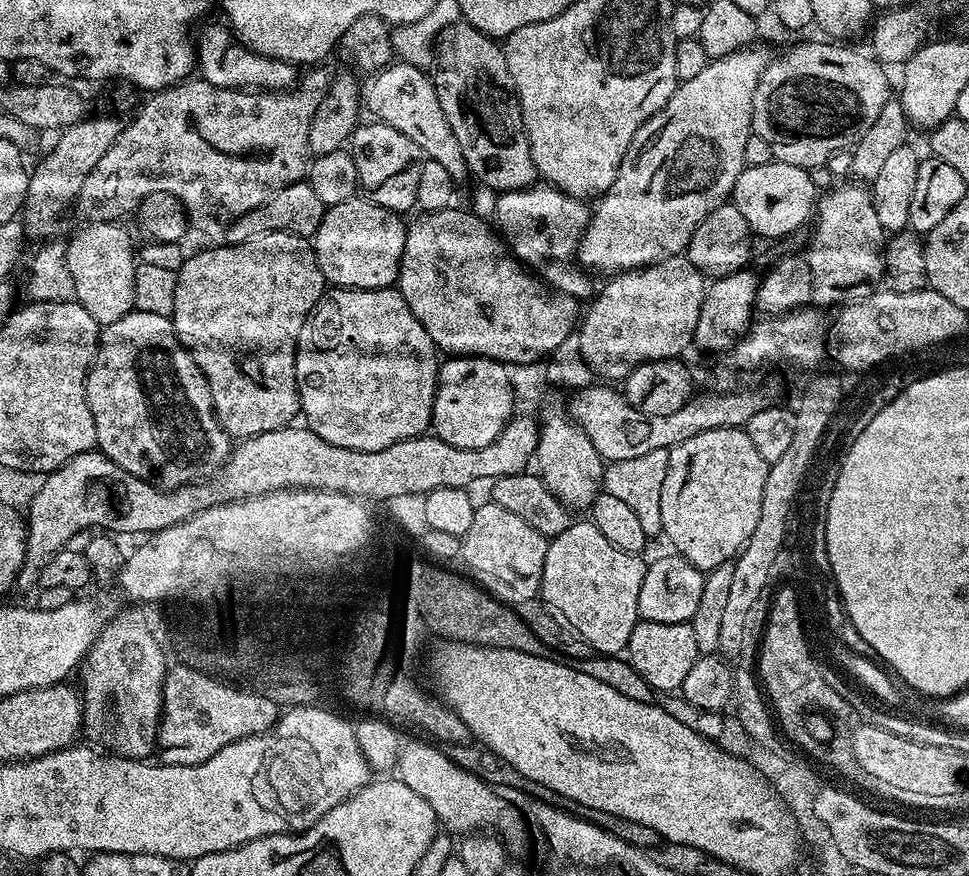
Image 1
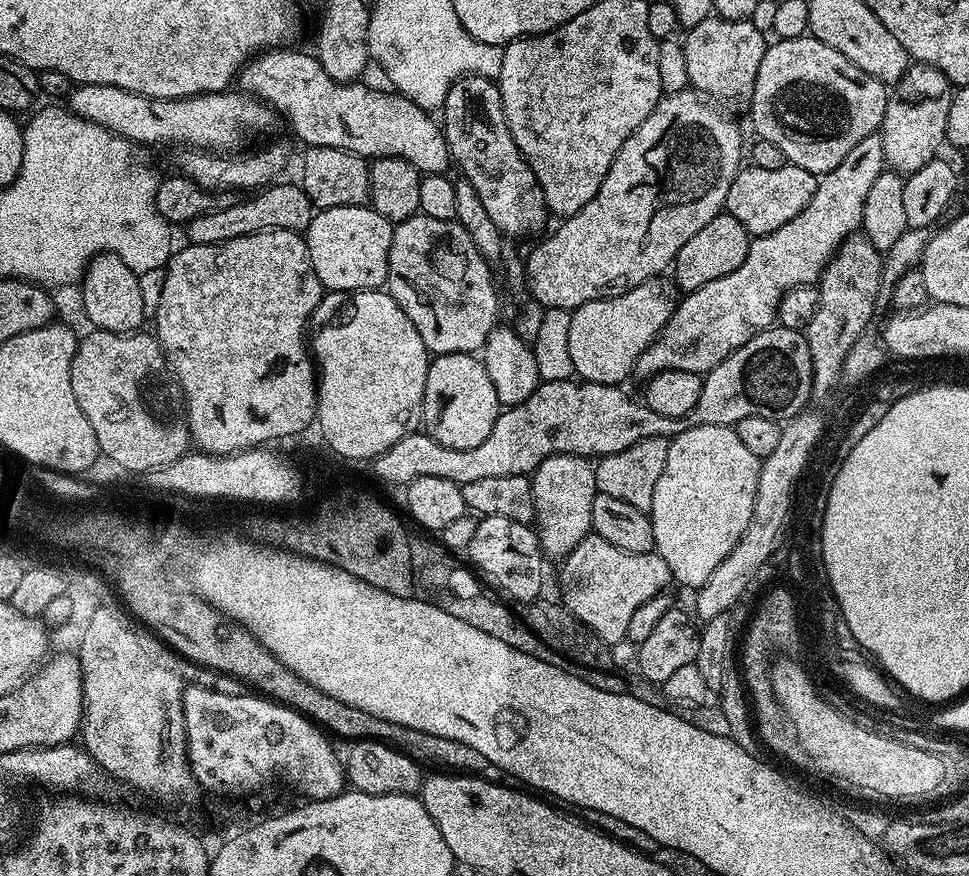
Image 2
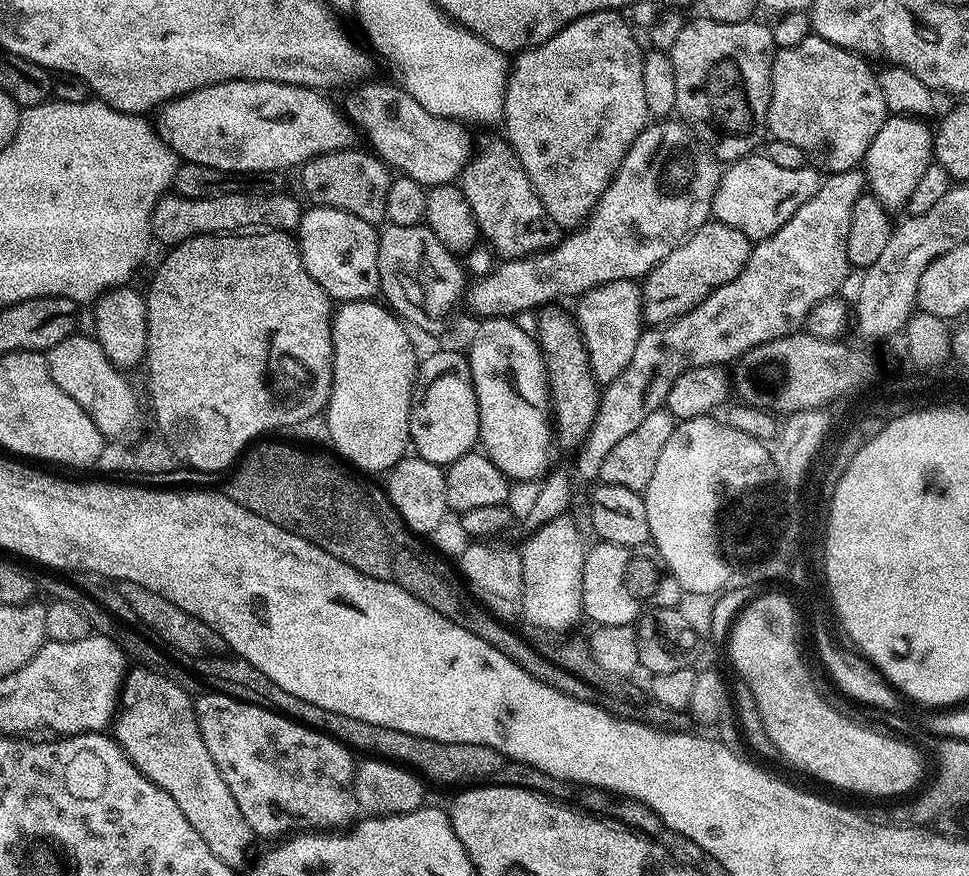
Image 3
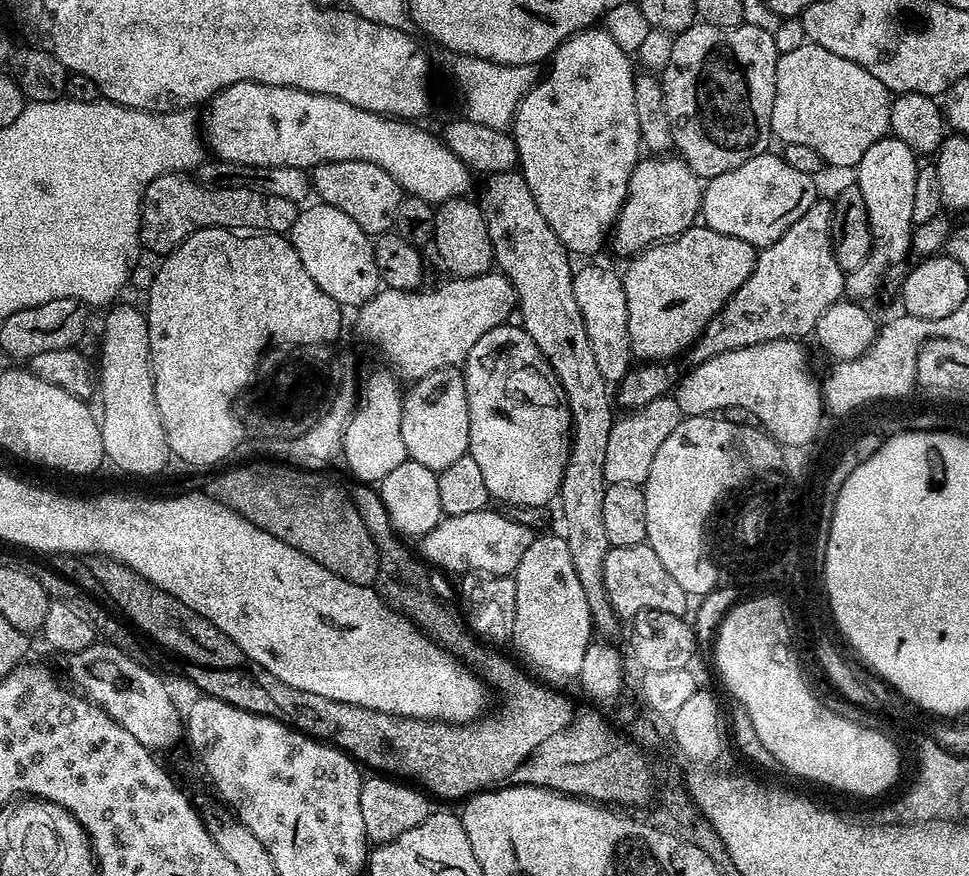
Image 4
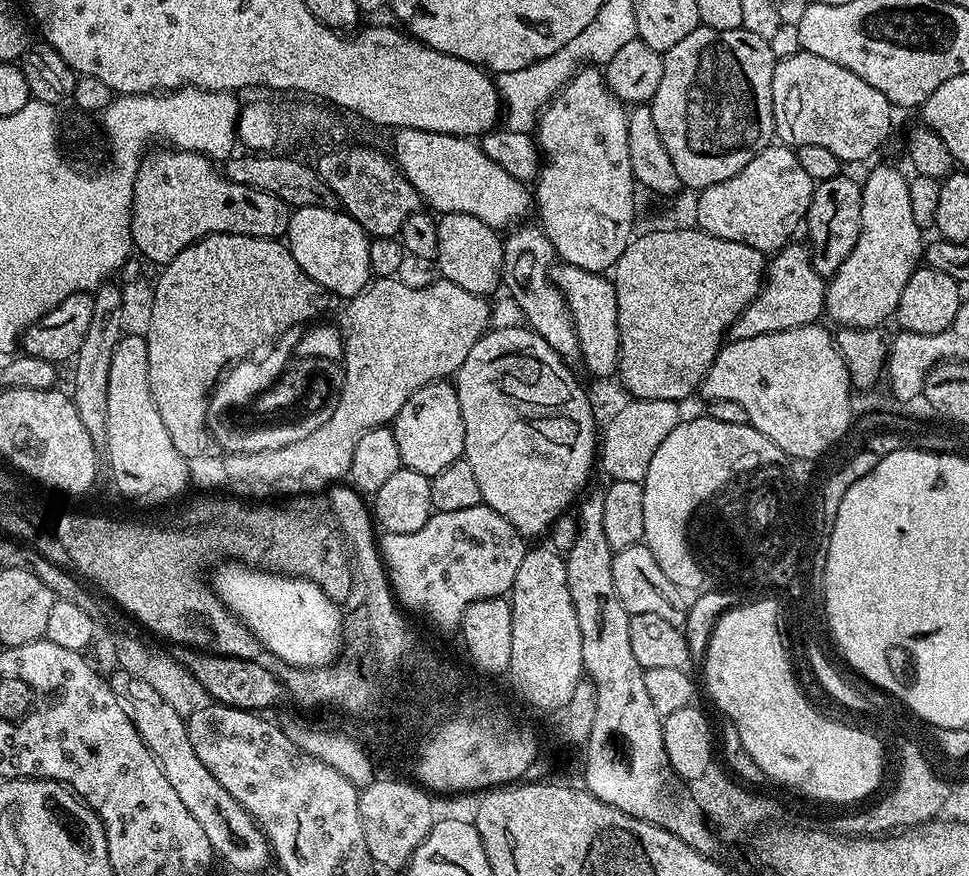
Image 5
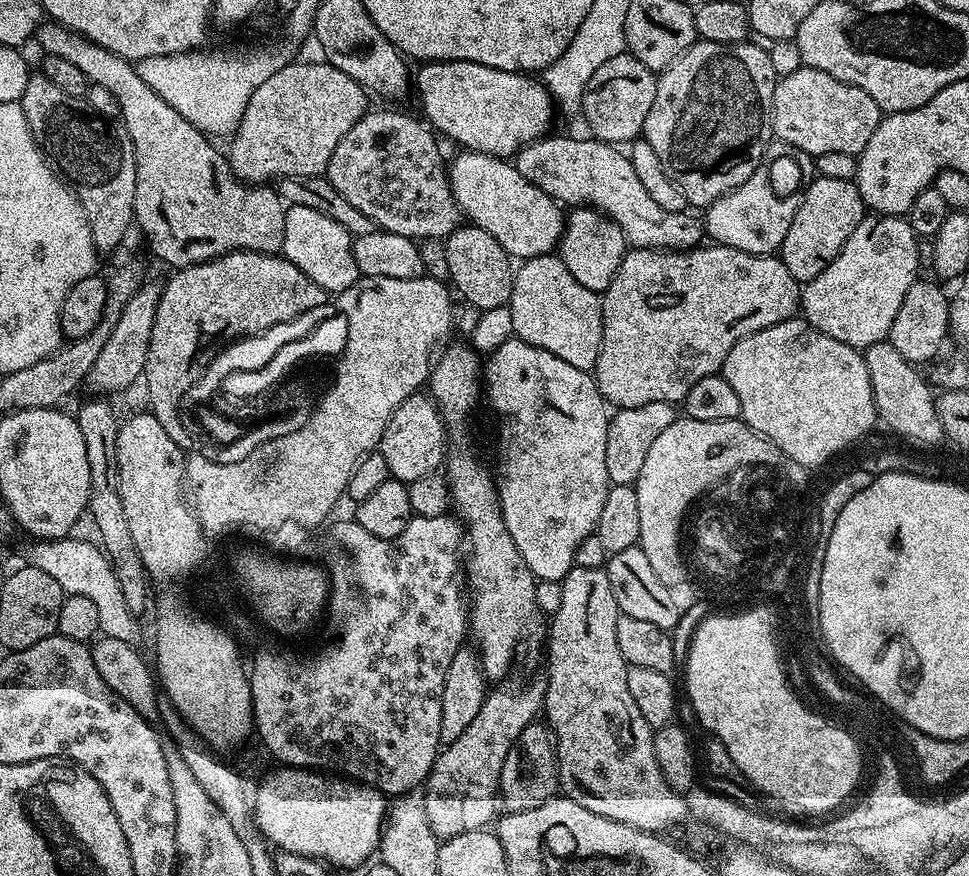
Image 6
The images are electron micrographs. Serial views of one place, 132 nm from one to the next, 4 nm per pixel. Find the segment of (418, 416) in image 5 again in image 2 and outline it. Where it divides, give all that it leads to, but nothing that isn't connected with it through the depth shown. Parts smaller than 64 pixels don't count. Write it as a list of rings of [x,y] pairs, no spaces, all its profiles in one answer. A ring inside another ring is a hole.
[[[455,352],[445,356],[436,356],[429,363],[426,374],[426,390],[424,391],[424,407],[422,424],[428,435],[433,436],[442,446],[450,446],[454,450],[470,450],[490,435],[494,430],[494,422],[502,411],[498,394],[494,394],[494,382],[490,382],[490,374],[486,374],[486,366],[479,355],[471,352]]]

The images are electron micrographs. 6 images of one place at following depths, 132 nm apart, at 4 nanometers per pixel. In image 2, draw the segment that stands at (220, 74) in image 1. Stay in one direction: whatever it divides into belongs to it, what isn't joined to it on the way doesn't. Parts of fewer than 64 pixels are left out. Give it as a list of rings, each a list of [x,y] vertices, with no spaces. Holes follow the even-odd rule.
[[[292,46],[269,48],[253,56],[238,73],[238,88],[239,91],[264,101],[283,119],[285,116],[293,134],[301,140],[301,145],[309,148],[341,148],[365,158],[397,156],[413,164],[422,174],[444,174],[449,171],[447,168],[450,157],[443,127],[437,121],[435,124],[425,109],[392,90],[379,92],[376,88],[367,88],[364,82],[340,84],[332,80],[326,70],[322,70],[315,55],[308,53],[307,56],[306,53],[295,52],[294,49]]]

